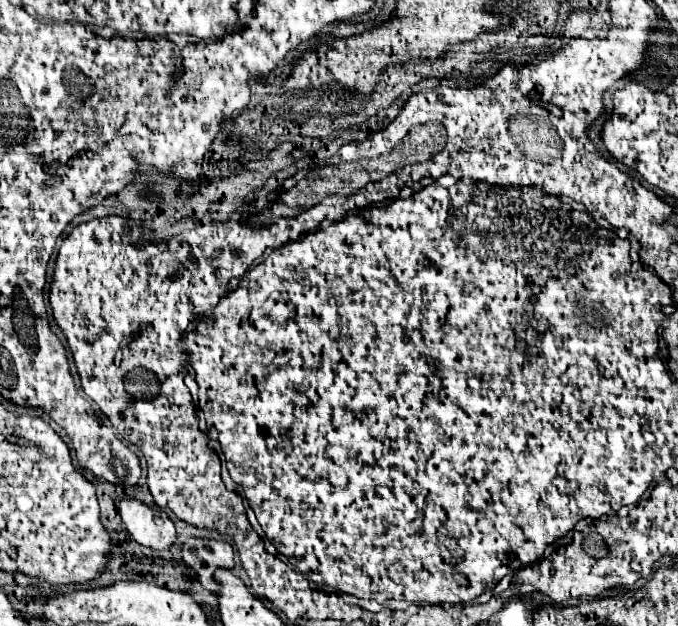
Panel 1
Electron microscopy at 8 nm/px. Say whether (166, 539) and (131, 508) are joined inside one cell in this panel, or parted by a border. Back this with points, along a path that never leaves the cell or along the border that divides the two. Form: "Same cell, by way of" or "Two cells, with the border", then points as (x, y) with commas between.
Same cell, by way of (164, 531), (156, 529)

